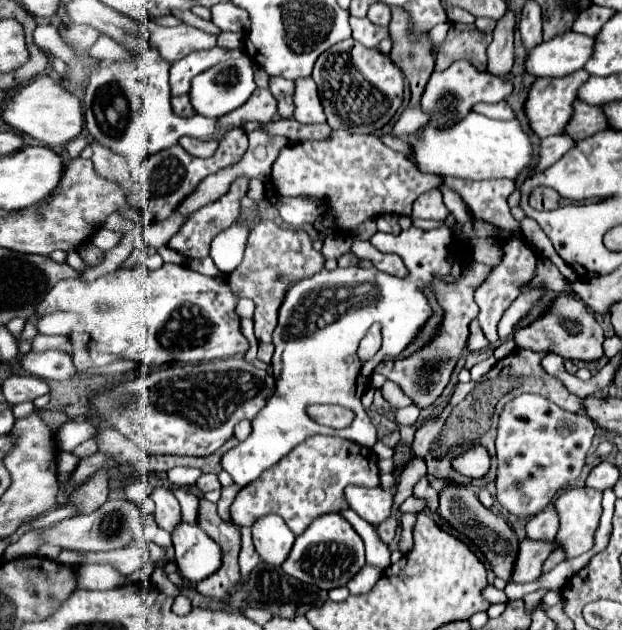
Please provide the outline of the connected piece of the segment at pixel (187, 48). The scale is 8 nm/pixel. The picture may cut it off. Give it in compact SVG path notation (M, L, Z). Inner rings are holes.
M147 22L145 30L147 30L147 40L159 50L161 58L167 58L167 62L171 64L195 50L215 48L215 36L185 22L177 26L159 26Z

